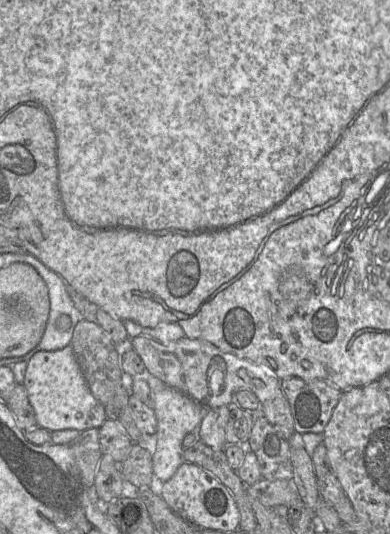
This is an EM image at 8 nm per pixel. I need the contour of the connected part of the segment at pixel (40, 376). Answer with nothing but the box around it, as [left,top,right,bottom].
[25,346,107,432]

